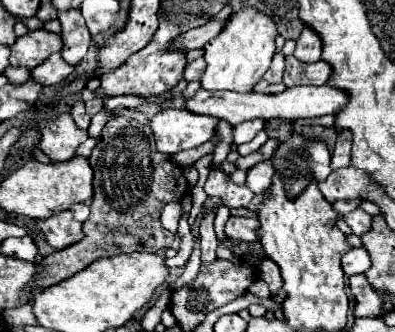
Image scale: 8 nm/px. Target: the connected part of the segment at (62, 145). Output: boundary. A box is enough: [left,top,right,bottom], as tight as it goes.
[38,113,88,161]

